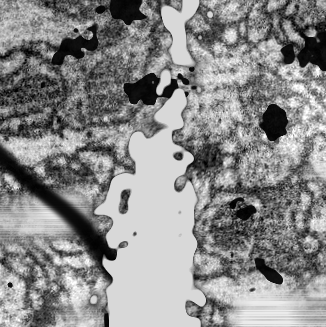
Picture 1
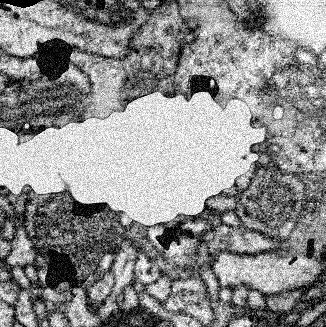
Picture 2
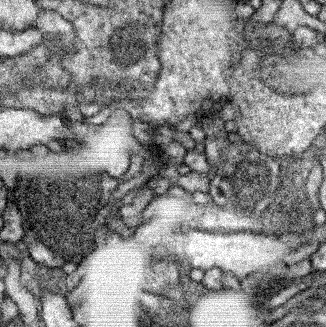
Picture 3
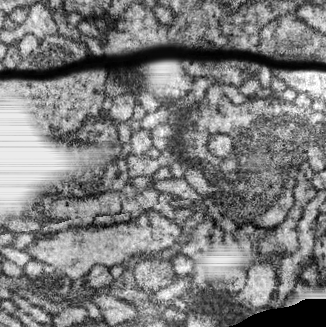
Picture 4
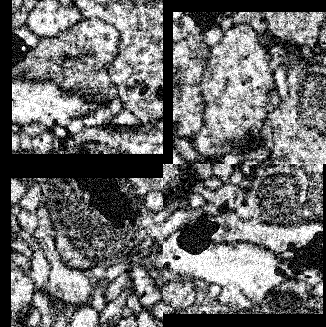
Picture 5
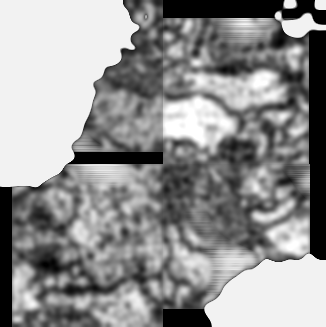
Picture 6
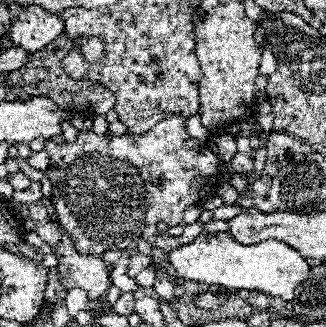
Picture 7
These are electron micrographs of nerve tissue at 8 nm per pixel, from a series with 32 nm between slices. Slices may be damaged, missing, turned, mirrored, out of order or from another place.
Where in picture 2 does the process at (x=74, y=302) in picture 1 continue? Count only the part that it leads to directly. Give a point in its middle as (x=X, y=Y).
(x=77, y=309)

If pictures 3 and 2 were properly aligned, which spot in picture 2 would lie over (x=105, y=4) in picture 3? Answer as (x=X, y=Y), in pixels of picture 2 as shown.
(x=117, y=54)

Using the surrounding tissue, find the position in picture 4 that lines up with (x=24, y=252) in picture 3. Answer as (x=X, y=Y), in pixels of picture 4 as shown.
(x=292, y=213)

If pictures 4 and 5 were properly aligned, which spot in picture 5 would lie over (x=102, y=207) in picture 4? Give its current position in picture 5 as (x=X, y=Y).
(x=259, y=237)

